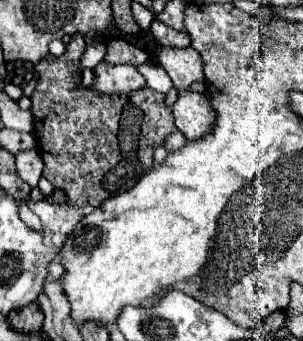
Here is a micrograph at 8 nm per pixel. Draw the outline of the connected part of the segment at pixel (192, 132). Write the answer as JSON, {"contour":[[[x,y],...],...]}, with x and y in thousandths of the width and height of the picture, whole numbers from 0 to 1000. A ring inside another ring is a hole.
{"contour":[[[594,267],[587,296],[568,308],[568,331],[574,331],[574,367],[620,408],[653,408],[673,390],[686,390],[686,372],[700,372],[713,349],[686,290],[660,273],[627,267]]]}

